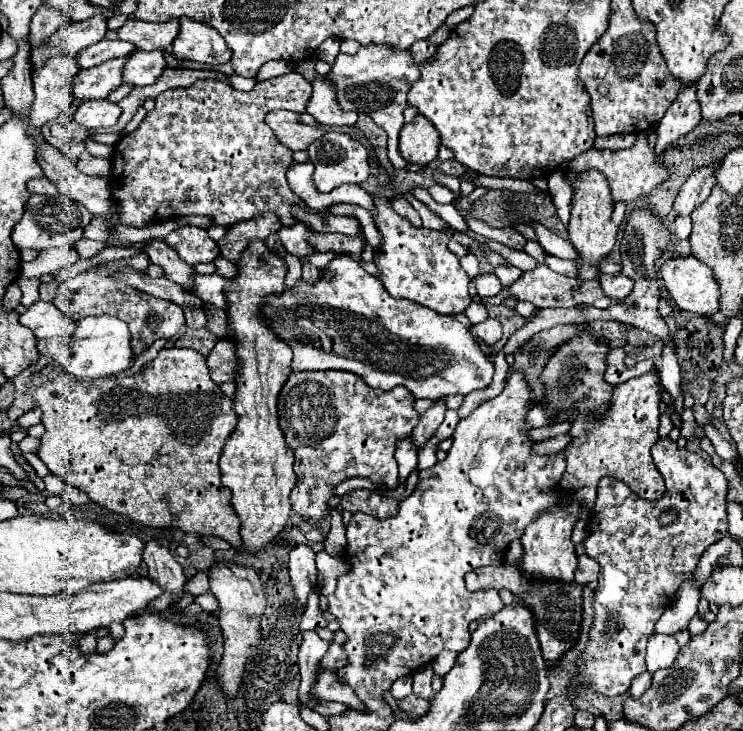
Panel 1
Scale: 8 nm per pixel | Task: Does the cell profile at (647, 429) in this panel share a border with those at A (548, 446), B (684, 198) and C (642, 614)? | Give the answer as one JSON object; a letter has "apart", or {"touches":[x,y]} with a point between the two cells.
{"A":{"touches":[569,441]},"B":"apart","C":{"touches":[628,485]}}

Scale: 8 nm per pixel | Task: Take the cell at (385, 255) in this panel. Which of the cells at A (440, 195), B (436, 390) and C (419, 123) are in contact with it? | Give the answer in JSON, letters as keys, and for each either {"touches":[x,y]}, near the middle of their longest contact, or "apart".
{"A":"apart","B":{"touches":[410,300]},"C":"apart"}

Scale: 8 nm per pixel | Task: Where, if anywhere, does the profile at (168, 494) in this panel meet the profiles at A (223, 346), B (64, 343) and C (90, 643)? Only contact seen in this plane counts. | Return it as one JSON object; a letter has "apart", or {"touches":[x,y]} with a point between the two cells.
{"A":{"touches":[209,374]},"B":{"touches":[96,379]},"C":"apart"}

